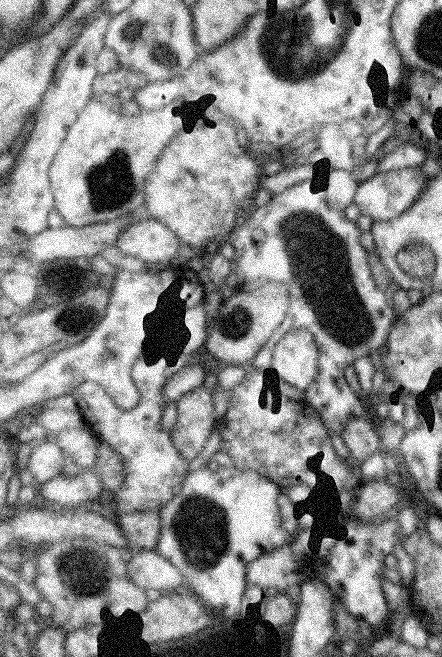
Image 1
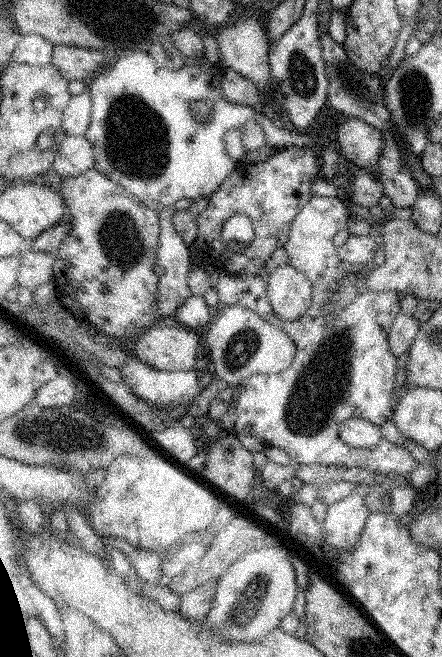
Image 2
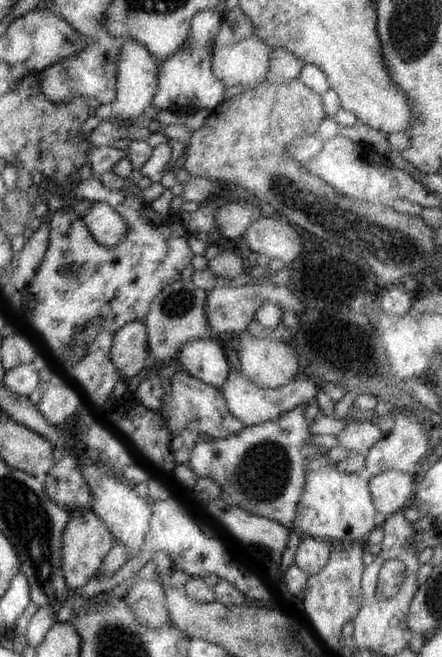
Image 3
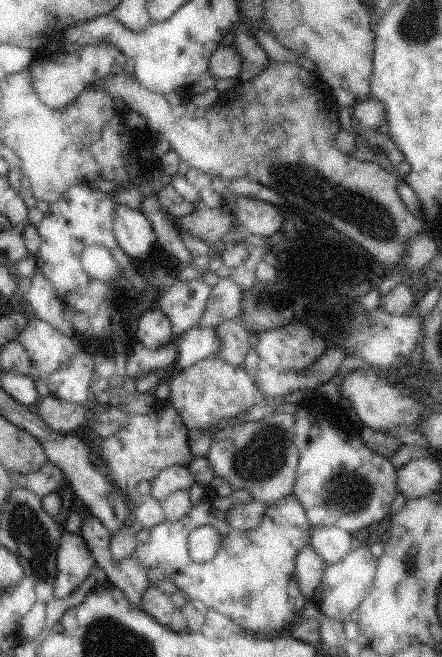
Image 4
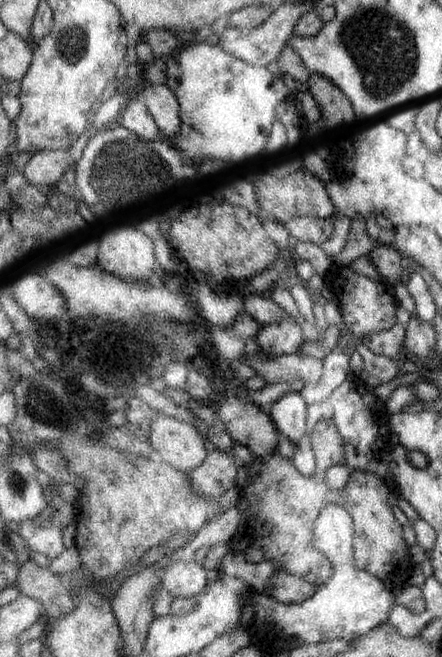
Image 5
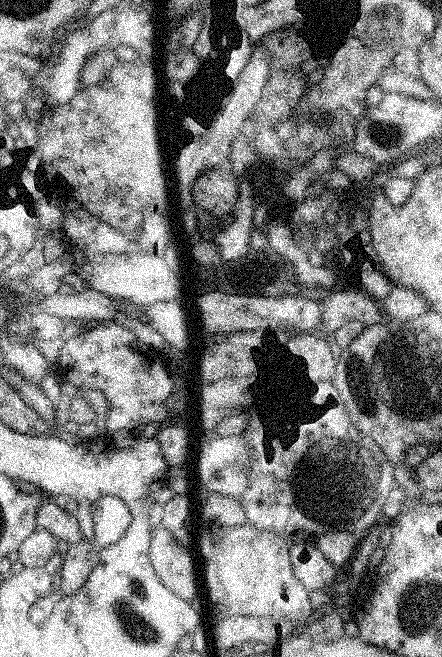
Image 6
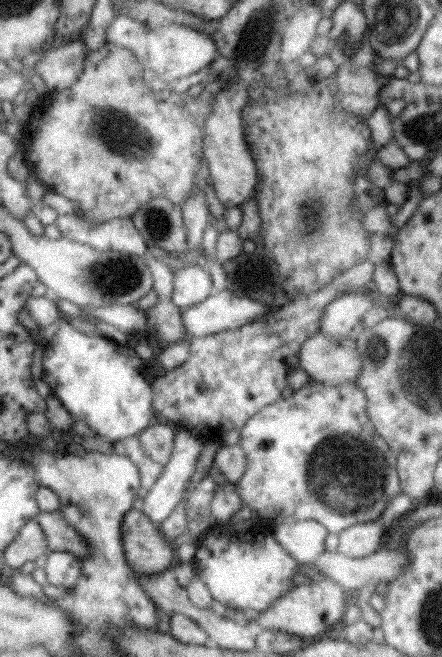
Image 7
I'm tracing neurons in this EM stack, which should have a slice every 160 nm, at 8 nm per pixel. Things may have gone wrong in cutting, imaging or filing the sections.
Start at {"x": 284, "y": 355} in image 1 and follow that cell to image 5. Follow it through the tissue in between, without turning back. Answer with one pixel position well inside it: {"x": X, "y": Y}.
{"x": 277, "y": 338}

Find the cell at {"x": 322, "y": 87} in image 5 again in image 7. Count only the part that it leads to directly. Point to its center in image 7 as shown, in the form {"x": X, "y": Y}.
{"x": 144, "y": 548}

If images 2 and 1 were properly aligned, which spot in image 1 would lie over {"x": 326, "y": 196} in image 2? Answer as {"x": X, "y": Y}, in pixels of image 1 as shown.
{"x": 353, "y": 434}

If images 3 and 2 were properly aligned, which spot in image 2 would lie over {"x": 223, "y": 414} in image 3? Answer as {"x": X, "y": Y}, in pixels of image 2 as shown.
{"x": 184, "y": 286}

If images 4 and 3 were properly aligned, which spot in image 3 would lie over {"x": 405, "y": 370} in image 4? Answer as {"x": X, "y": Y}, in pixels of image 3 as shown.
{"x": 392, "y": 381}

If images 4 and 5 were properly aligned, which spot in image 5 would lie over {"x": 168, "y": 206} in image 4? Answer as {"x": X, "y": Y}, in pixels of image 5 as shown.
{"x": 257, "y": 450}

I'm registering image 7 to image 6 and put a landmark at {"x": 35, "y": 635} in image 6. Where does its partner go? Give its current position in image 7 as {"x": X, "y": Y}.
{"x": 20, "y": 636}

